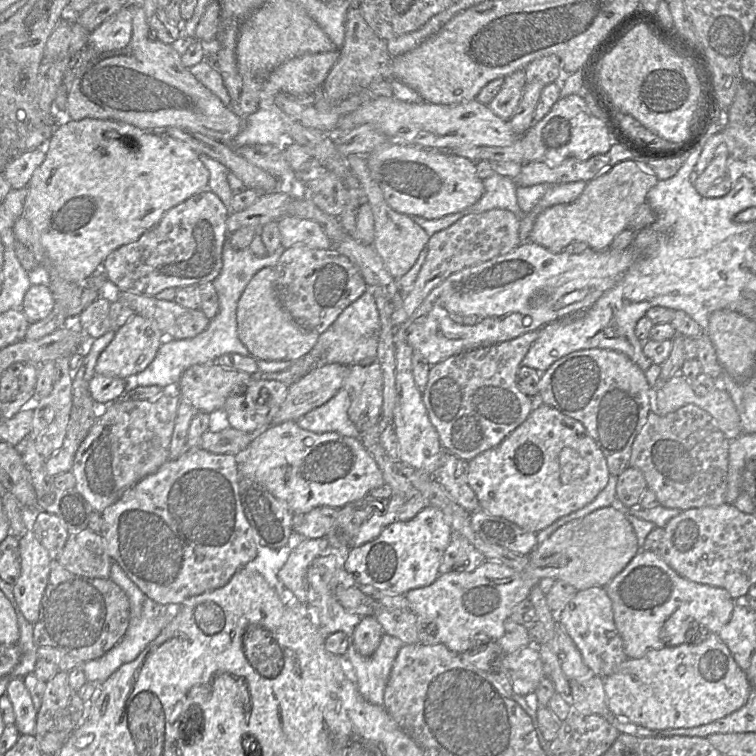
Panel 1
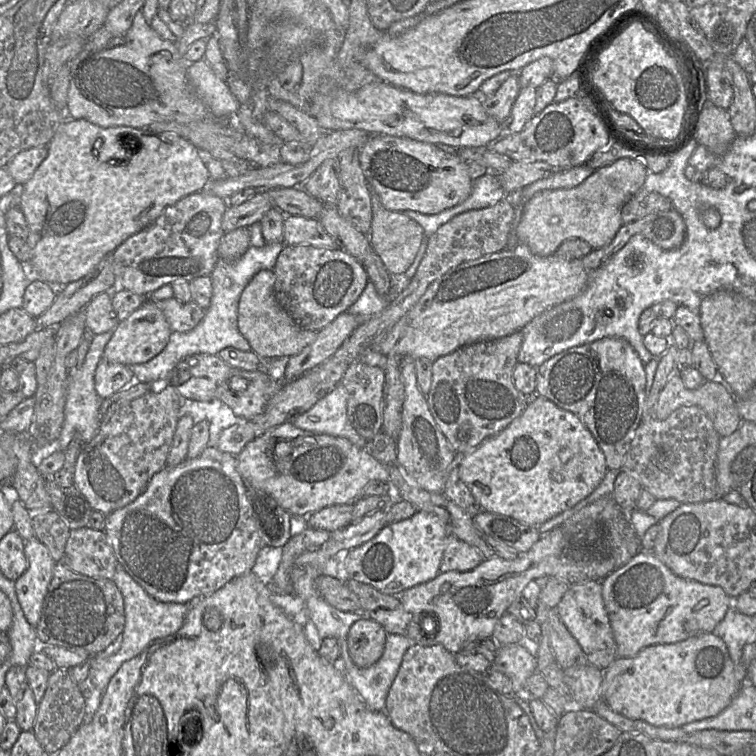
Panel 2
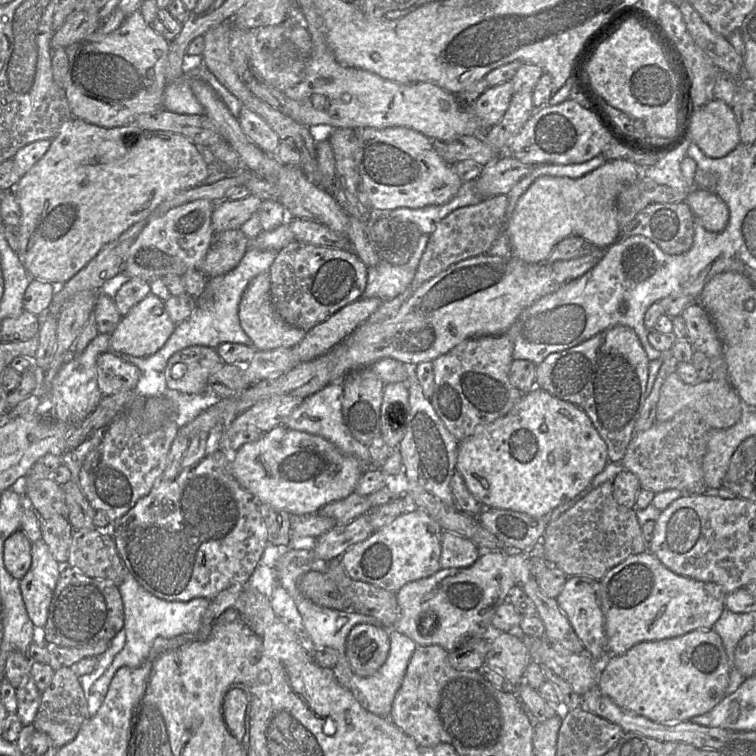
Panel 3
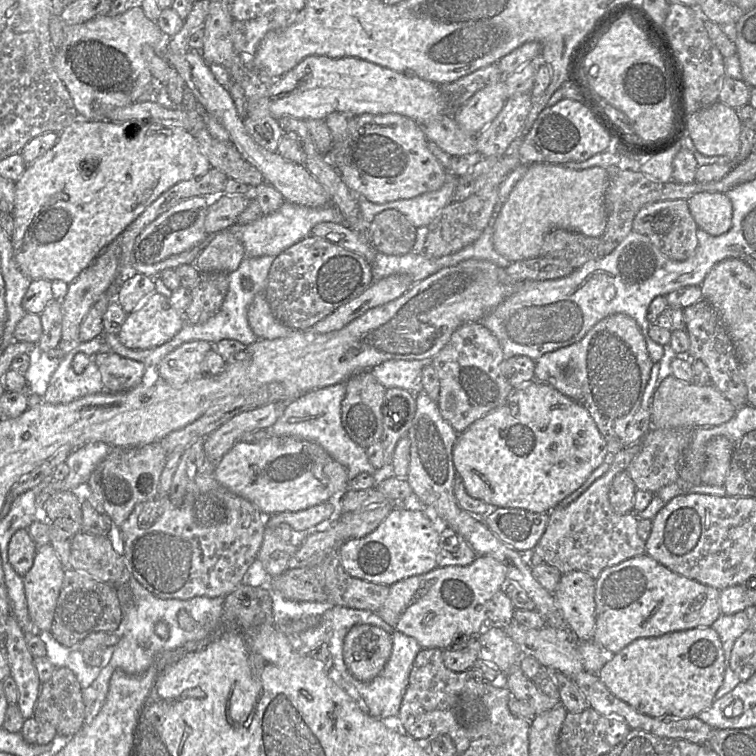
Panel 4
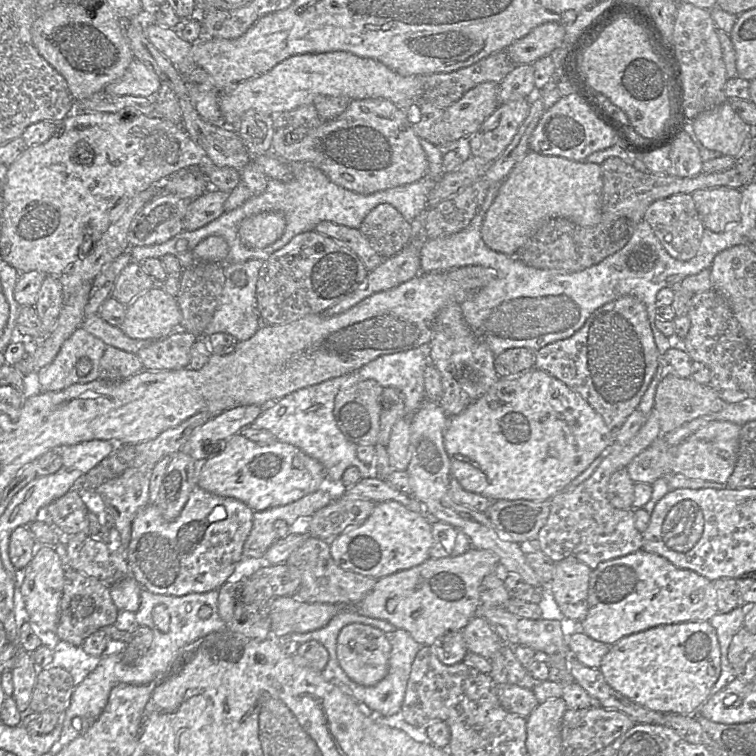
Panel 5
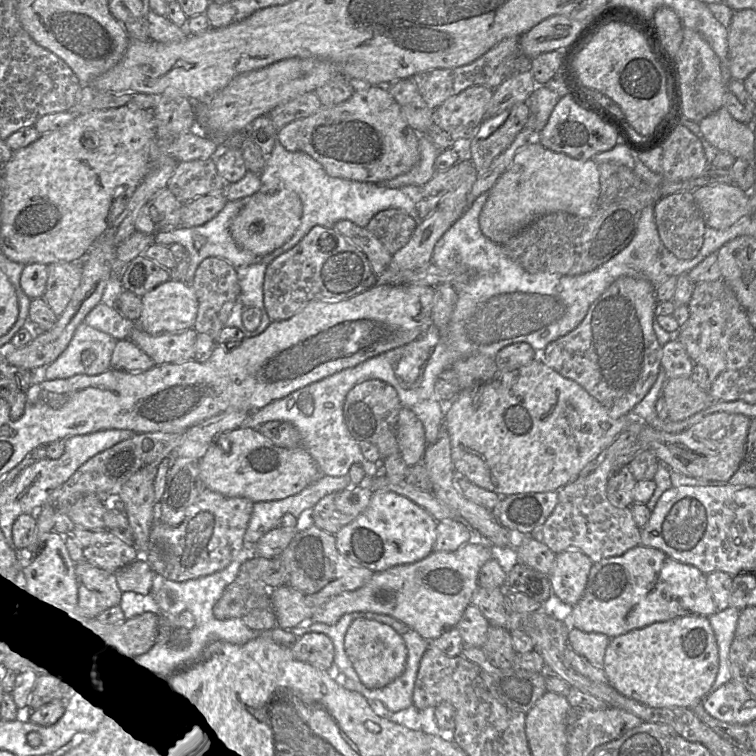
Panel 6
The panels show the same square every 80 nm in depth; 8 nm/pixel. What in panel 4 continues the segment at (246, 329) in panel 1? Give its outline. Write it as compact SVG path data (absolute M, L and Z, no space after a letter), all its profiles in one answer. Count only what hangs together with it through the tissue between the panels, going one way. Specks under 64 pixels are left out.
M259 292L255 295L248 307L247 318L258 339L273 340L283 338L289 336L293 331L274 317L265 292Z

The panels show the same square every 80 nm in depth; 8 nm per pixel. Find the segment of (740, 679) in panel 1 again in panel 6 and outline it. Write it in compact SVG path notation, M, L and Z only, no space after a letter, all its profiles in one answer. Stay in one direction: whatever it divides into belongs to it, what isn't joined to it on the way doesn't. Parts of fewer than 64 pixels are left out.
M688 615L614 637L602 670L615 690L648 707L693 708L710 693L719 671L719 652L709 619Z

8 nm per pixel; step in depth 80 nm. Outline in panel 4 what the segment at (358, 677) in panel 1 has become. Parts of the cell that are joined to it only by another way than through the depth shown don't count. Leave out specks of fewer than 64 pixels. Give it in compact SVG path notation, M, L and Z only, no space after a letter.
M393 631L392 638L392 651L391 655L382 670L382 672L369 682L361 682L350 677L353 687L357 690L359 695L368 707L369 715L381 719L397 719L403 695L408 685L409 674L412 664L422 647L411 636L407 636L400 631Z

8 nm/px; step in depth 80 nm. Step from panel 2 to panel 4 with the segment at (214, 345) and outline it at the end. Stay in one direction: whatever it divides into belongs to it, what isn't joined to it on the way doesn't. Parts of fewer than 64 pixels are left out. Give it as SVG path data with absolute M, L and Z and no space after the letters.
M245 257L240 266L233 272L228 274L228 290L223 300L220 310L203 324L193 325L185 323L181 330L168 342L164 344L144 350L130 349L124 346L121 341L117 341L116 335L103 332L102 337L110 349L123 358L140 362L144 367L158 367L163 358L182 344L194 340L201 340L215 345L223 339L236 340L245 346L253 344L258 337L251 329L247 312L248 307L252 303L254 297L259 292L264 292L270 266L275 257Z

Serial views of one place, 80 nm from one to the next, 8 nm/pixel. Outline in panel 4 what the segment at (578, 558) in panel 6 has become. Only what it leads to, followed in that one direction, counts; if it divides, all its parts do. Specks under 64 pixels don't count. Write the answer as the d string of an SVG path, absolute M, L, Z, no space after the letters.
M585 572L562 574L554 592L563 620L578 641L592 641L595 628L595 582Z

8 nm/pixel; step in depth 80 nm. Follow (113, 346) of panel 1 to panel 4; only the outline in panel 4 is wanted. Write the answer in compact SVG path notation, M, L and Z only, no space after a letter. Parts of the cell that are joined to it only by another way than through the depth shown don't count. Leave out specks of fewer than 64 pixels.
M154 292L136 310L127 314L117 336L127 348L136 350L151 349L172 339L184 324L183 315L172 307L169 298Z

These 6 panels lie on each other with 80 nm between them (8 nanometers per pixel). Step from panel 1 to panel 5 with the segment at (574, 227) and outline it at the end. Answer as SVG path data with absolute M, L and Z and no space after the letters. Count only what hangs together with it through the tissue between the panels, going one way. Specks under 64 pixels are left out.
M528 151L501 182L498 195L483 219L482 239L490 249L508 256L516 256L517 251L538 228L551 218L566 218L582 227L595 226L601 220L602 188L601 165Z

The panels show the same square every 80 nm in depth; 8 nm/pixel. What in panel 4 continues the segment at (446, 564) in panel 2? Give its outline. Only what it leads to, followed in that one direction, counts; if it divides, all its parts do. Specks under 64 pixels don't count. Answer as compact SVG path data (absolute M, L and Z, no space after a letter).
M442 524L439 527L438 567L468 566L477 557L467 541L451 528Z

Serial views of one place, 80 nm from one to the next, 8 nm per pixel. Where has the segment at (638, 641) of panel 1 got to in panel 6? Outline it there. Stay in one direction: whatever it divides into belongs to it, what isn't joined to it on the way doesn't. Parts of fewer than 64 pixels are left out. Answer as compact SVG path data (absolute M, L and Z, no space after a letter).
M640 544L628 550L621 556L606 558L606 559L601 560L598 563L592 564L592 568L588 575L588 580L587 580L584 593L581 599L574 606L572 606L572 612L569 615L569 623L572 628L579 629L586 633L604 634L608 636L610 639L612 639L614 637L626 634L632 630L644 628L656 622L668 621L668 620L672 620L675 618L684 617L688 615L698 615L698 616L709 617L713 615L716 611L717 611L717 608L715 606L714 600L712 598L711 592L709 591L707 587L706 575L704 575L696 567L680 563L670 558L664 552L658 549L646 547Z

